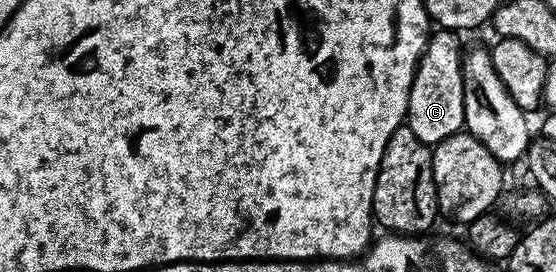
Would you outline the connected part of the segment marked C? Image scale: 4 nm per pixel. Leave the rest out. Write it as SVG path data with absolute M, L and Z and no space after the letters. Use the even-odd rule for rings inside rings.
M442 28L430 35L429 45L417 64L409 91L406 125L420 141L430 146L464 127L465 76L462 74L463 47L458 36L456 31Z

